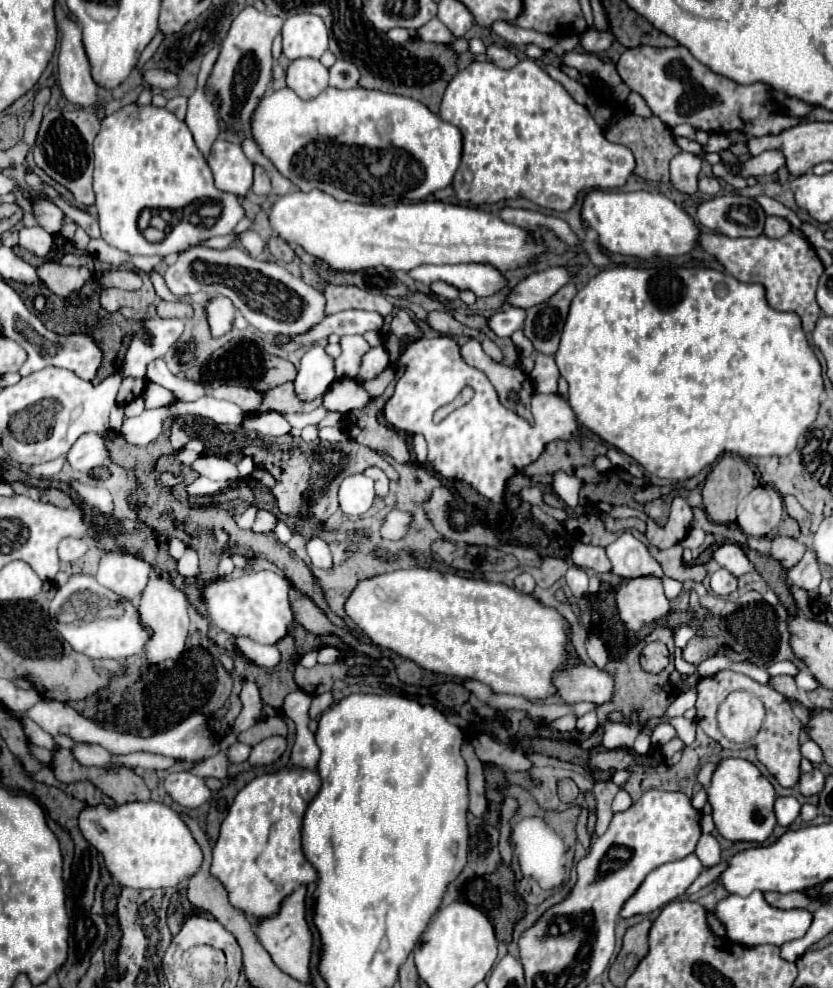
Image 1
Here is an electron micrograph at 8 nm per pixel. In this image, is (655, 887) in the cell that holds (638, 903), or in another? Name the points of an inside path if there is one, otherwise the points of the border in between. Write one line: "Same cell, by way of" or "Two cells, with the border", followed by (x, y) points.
Same cell, by way of (647, 896)

